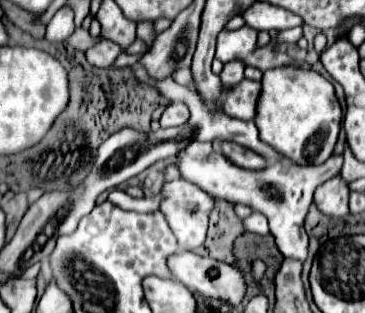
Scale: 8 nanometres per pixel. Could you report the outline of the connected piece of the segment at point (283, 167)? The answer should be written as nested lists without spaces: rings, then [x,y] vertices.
[[[191,143],[179,155],[179,171],[183,179],[193,181],[213,197],[221,197],[231,203],[245,203],[251,209],[263,213],[269,219],[271,235],[275,237],[275,243],[283,257],[297,259],[301,263],[307,259],[309,239],[303,229],[303,221],[313,201],[313,193],[321,183],[333,179],[341,171],[341,163],[343,153],[329,157],[321,167],[297,167],[295,163],[287,163],[283,159],[275,165],[269,165],[265,171],[241,171],[233,167],[233,163],[229,163],[223,155],[215,153],[213,145],[209,143]]]

